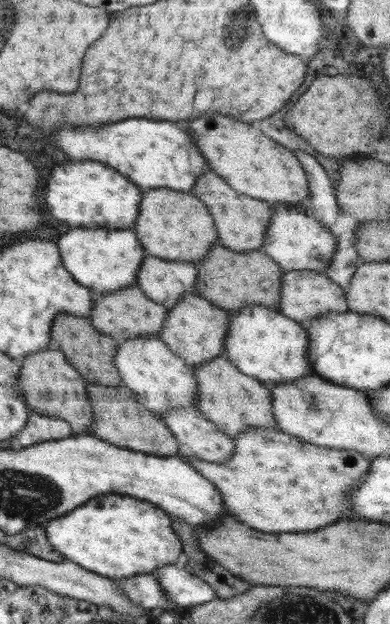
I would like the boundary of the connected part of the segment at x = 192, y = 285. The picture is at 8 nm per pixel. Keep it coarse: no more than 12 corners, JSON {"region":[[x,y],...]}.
{"region":[[146,254],[137,287],[169,310],[196,293],[197,267]]}

